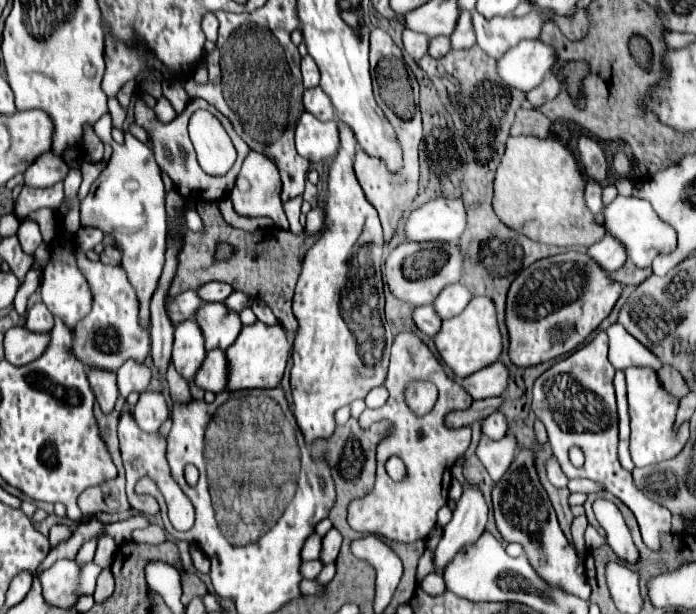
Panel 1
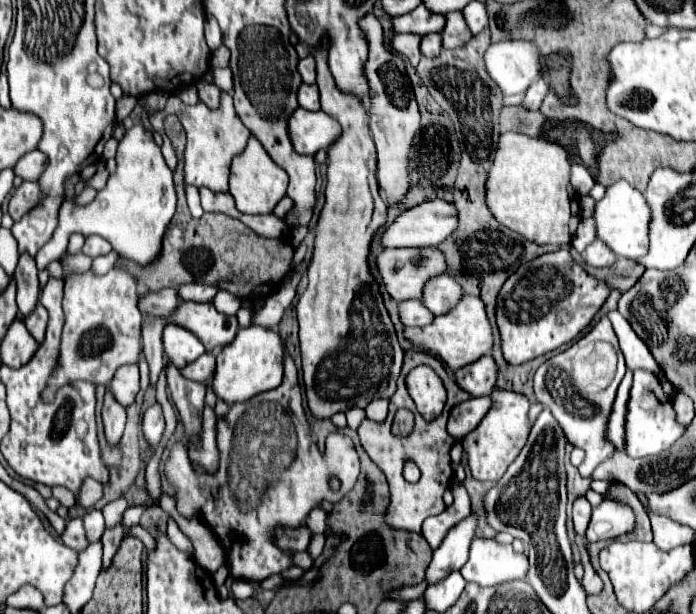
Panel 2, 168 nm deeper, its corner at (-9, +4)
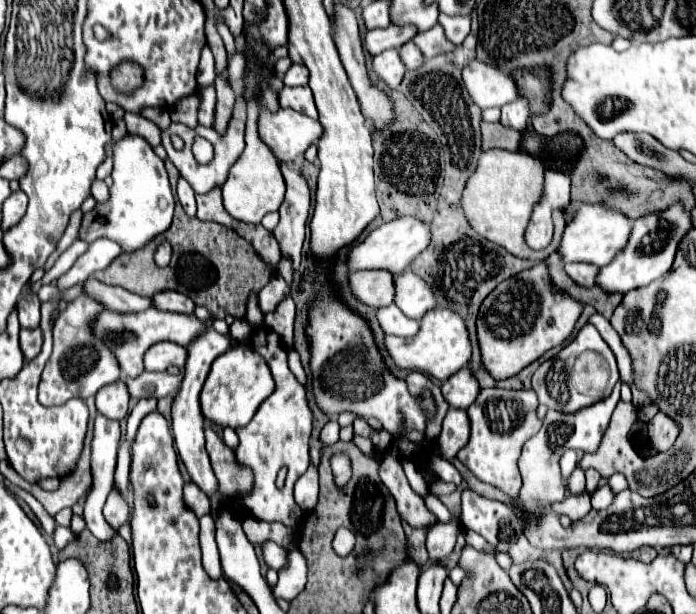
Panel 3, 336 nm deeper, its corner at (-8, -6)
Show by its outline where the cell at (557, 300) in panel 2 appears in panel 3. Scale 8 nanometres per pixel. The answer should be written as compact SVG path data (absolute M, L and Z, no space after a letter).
M545 262L535 264L517 276L503 280L481 304L477 336L483 354L483 366L495 380L519 374L547 350L563 344L583 312L583 302L553 286Z

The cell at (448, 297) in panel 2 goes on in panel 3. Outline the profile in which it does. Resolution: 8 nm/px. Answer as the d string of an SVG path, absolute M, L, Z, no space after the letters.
M405 270L397 276L397 298L395 304L413 320L421 320L429 310L437 306L437 298L433 288L413 274L411 270Z

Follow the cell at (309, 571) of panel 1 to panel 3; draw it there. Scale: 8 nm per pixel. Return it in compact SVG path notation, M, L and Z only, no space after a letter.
M265 542L263 544L263 556L269 568L273 570L285 570L287 568L287 550L277 546L275 542Z

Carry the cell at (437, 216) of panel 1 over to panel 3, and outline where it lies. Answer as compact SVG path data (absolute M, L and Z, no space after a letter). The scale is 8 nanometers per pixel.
M403 216L397 220L391 220L379 228L375 228L365 242L353 246L349 250L347 262L351 270L373 270L373 268L385 268L385 270L393 270L393 272L401 272L407 270L411 266L411 262L431 244L431 232L429 226L425 222L421 222L419 218L413 216Z

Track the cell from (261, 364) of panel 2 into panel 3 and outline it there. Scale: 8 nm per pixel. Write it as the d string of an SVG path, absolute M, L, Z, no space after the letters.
M241 342L239 346L229 348L213 362L207 382L201 390L201 410L205 418L215 424L231 428L245 426L257 412L259 404L265 398L269 398L273 390L275 390L275 380L271 376L265 358L257 354L249 342Z

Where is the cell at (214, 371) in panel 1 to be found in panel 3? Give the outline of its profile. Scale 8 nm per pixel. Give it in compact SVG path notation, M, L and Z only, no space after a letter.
M143 372L141 378L129 380L125 378L127 386L129 386L129 394L133 398L163 398L163 396L175 396L181 382L183 382L183 374L157 374L157 372Z

